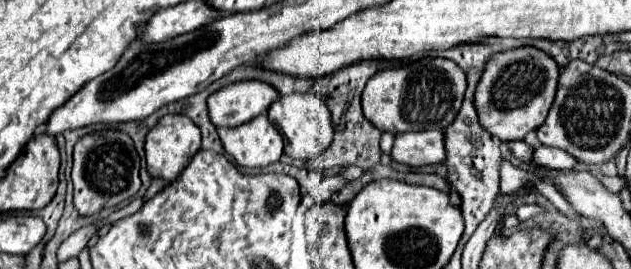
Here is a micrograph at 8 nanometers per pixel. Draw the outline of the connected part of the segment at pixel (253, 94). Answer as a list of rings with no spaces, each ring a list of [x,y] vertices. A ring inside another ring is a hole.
[[[259,79],[235,81],[207,99],[209,117],[217,127],[237,127],[269,109],[279,99],[279,91]]]

